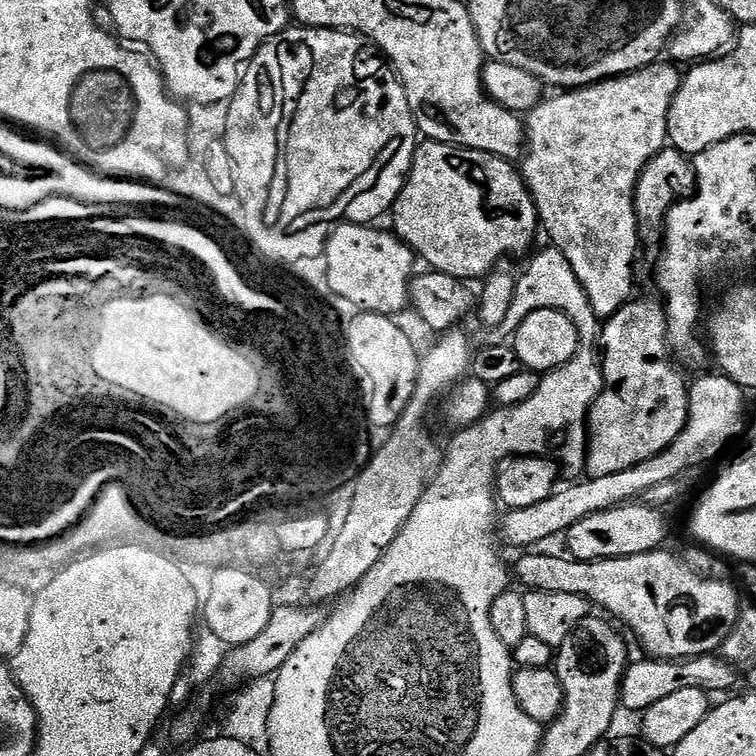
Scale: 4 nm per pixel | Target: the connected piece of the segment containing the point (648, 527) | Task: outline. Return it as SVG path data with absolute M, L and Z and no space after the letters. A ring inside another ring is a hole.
M643 502L621 504L590 518L582 518L573 528L568 529L567 551L573 560L613 560L619 556L633 556L657 551L668 536L668 524L664 521L665 513L659 508L651 508Z

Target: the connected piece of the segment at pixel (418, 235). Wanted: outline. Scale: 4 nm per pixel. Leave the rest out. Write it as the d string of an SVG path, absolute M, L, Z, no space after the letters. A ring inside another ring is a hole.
M430 139L417 147L404 189L392 203L391 216L391 231L419 259L421 256L431 271L450 274L465 282L487 277L503 256L526 251L536 236L536 228L538 232L536 203L515 163L473 148L459 148L456 144L440 144Z

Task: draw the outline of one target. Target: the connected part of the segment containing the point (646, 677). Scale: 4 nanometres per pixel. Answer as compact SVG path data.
M719 654L706 656L693 656L687 660L658 660L655 658L643 658L637 662L629 663L624 671L624 680L620 683L620 703L626 709L643 713L645 708L654 706L662 698L669 694L678 694L678 690L690 690L691 688L703 688L709 694L715 692L731 693L736 683L741 683L742 672L735 664L731 664Z

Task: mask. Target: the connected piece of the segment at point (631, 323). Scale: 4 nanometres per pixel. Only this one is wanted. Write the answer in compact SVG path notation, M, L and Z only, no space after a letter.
M633 298L622 305L610 319L603 321L598 344L602 349L604 389L588 409L587 475L591 478L606 478L606 474L618 474L618 470L630 470L638 466L638 462L654 458L659 452L666 450L666 446L670 446L674 438L678 438L684 428L684 419L688 417L689 385L686 380L684 384L685 373L678 367L668 343L668 317L659 299Z

